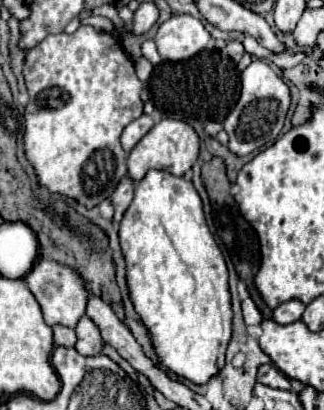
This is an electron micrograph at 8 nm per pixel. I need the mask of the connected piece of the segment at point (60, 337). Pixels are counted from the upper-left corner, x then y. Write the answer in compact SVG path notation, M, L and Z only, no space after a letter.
M52 326L54 332L54 344L58 346L74 346L76 344L76 332L68 326Z

